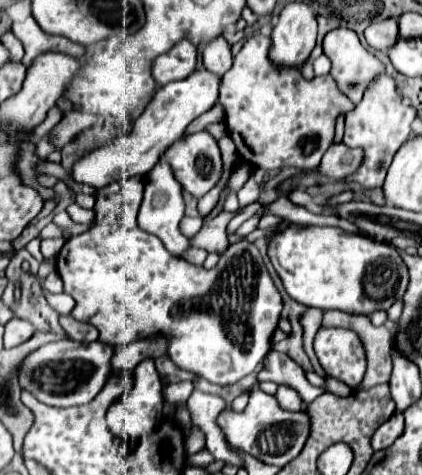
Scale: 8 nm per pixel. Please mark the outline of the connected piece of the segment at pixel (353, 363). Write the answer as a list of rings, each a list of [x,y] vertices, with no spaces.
[[[321,327],[313,341],[317,359],[327,375],[357,387],[365,375],[365,349],[355,331],[339,327]]]

